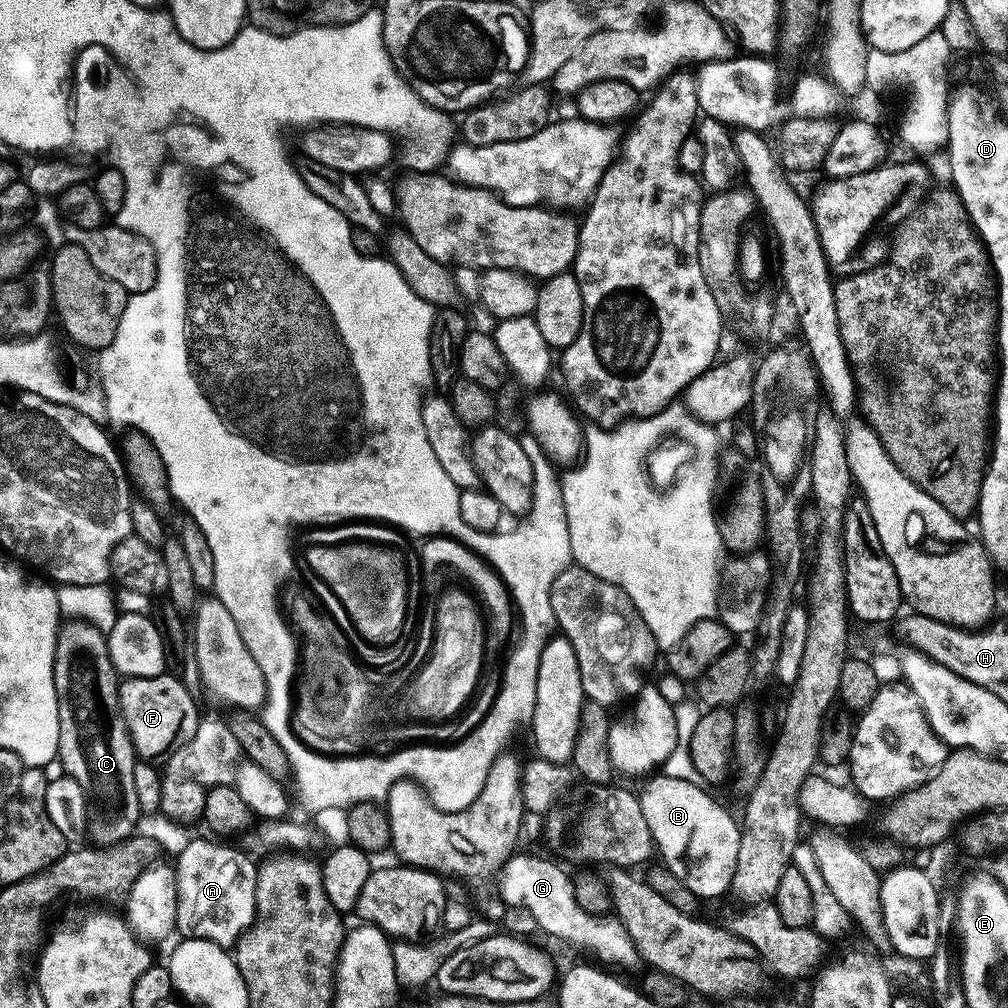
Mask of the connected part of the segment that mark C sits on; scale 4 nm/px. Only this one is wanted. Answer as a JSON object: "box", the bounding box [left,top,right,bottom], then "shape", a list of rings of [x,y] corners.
{"box":[53,619,142,845],"shape":[[[69,619],[59,625],[53,662],[61,736],[59,755],[65,773],[82,786],[88,799],[86,832],[97,845],[127,840],[142,819],[138,793],[134,791],[134,766],[138,762],[128,728],[120,714],[118,673],[112,664],[105,633],[93,624]]]}

